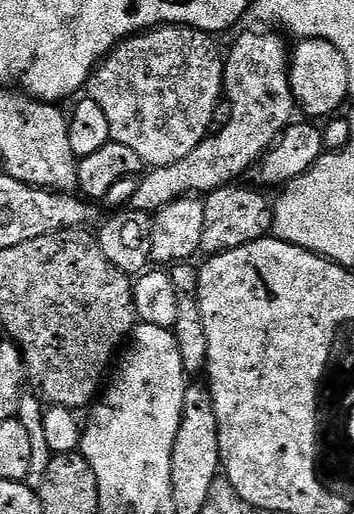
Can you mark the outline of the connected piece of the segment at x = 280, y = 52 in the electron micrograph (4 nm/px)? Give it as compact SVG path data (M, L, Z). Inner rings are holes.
M259 31L263 32L241 33L236 38L235 45L229 50L227 48L225 52L223 90L226 103L233 106L233 118L229 118L229 126L218 129L214 134L208 134L197 148L188 157L182 158L181 161L160 168L152 167L139 180L137 194L133 194L129 205L131 210L154 214L160 212L169 202L179 200L183 196L206 194L218 188L234 185L238 181L235 179L242 172L249 171L251 167L254 169L264 159L267 149L282 136L283 132L296 119L297 105L291 89L291 52L289 51L289 44L287 48L286 42L282 40L284 37L278 31Z

